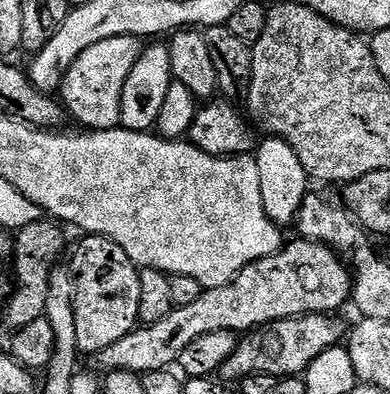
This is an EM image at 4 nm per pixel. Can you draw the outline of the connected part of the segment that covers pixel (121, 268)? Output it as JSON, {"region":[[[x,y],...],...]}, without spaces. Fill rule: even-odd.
{"region":[[[85,235],[77,243],[71,262],[73,280],[75,281],[75,338],[79,341],[78,352],[82,356],[92,357],[107,345],[115,345],[127,333],[131,333],[141,323],[139,317],[139,268],[136,263],[123,253],[115,241],[102,235]]]}

